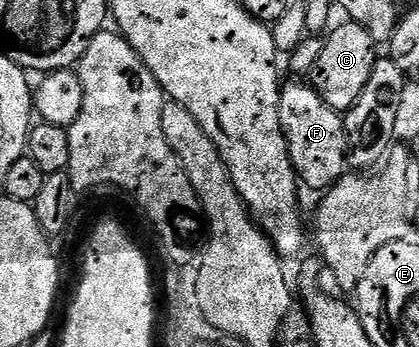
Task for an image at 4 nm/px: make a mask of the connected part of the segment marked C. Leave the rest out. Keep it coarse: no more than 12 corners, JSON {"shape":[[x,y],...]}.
{"shape":[[355,21],[324,37],[310,74],[330,108],[358,103],[378,60]]}

